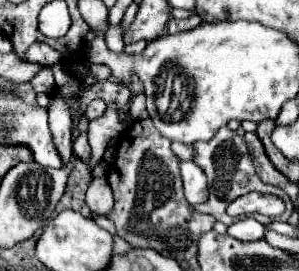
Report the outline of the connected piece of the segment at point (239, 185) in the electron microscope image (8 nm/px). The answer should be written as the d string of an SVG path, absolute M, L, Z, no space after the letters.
M221 127L221 129L215 133L213 139L209 139L209 141L197 141L193 147L195 147L195 157L193 157L193 161L205 171L207 181L209 181L209 201L207 201L205 205L197 205L197 207L195 207L197 211L209 213L209 215L213 215L217 221L221 221L221 223L225 223L225 225L231 225L233 219L225 213L225 209L227 209L227 205L229 205L233 199L237 199L237 197L241 197L241 195L245 195L245 193L249 193L249 191L273 193L273 195L279 195L279 197L281 197L283 189L273 187L273 185L267 185L267 183L263 183L263 181L257 177L255 167L253 167L253 161L251 161L251 155L249 155L249 151L247 151L247 145L245 145L245 141L243 141L235 131L231 131L231 129L227 129L227 127Z

